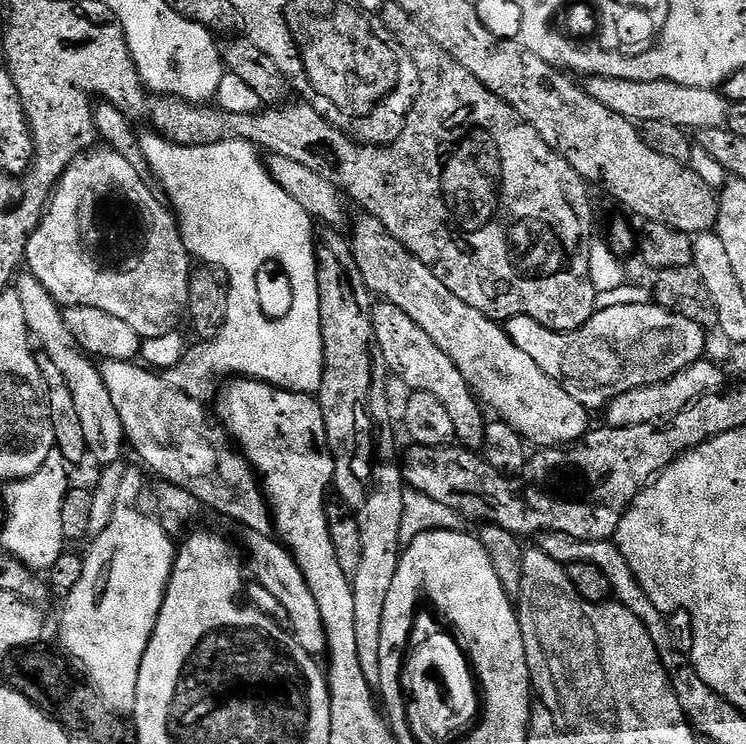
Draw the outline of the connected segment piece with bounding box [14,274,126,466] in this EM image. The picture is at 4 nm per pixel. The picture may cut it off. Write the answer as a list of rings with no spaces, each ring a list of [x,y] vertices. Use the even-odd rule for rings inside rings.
[[[31,274],[21,275],[15,281],[14,291],[22,298],[22,310],[26,314],[26,326],[35,343],[40,344],[43,355],[58,366],[62,378],[66,378],[66,386],[70,386],[70,394],[74,398],[74,406],[78,409],[78,418],[82,421],[82,431],[86,437],[89,457],[95,459],[100,466],[107,466],[121,459],[123,448],[126,448],[122,418],[118,418],[118,410],[114,410],[114,402],[110,402],[110,392],[102,382],[99,367],[85,353],[76,347],[76,340],[64,321],[61,305]]]

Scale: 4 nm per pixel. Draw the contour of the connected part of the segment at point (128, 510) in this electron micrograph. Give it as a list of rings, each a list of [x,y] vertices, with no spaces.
[[[130,466],[122,479],[112,521],[90,542],[80,580],[62,602],[60,618],[63,648],[88,671],[87,679],[102,702],[121,714],[136,707],[138,670],[154,634],[178,551],[155,515],[139,512],[136,500],[144,492],[144,478],[135,467]]]

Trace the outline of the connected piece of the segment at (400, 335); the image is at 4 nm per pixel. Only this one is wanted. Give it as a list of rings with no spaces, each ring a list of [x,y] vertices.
[[[376,302],[371,305],[371,310],[374,338],[378,338],[378,346],[382,349],[382,358],[389,373],[395,379],[397,376],[412,392],[434,394],[434,398],[446,406],[450,419],[454,421],[456,440],[469,450],[479,449],[484,442],[486,412],[456,364],[450,362],[450,358],[442,354],[438,346],[434,346],[430,336],[412,318],[402,314],[393,304]]]

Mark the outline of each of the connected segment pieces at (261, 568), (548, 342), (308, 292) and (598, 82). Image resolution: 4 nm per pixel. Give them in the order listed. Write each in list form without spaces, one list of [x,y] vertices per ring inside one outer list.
[[[245,531],[244,548],[252,552],[252,561],[246,568],[252,571],[252,576],[272,595],[272,600],[288,615],[287,631],[290,633],[295,647],[307,656],[320,658],[327,653],[328,639],[322,622],[322,614],[318,611],[318,604],[314,602],[314,594],[310,594],[310,586],[306,586],[306,578],[302,570],[296,565],[288,549],[277,539],[269,536],[259,536],[257,532]]]
[[[651,302],[602,309],[573,332],[551,332],[525,316],[507,321],[506,331],[514,346],[522,354],[530,354],[570,398],[589,410],[604,410],[614,398],[635,388],[666,382],[701,359],[705,352],[700,324],[699,319],[679,316]]]
[[[147,135],[140,136],[140,149],[152,167],[153,177],[157,181],[160,179],[163,195],[178,217],[180,237],[189,257],[205,260],[205,265],[211,267],[222,267],[229,275],[229,284],[226,322],[215,340],[197,343],[197,348],[190,349],[181,358],[184,340],[182,332],[177,330],[161,338],[143,341],[141,359],[146,359],[147,367],[164,372],[164,381],[174,386],[174,390],[182,390],[182,394],[201,402],[215,401],[219,376],[261,380],[287,392],[319,393],[320,375],[324,373],[324,347],[312,217],[290,198],[290,194],[286,194],[286,190],[282,190],[282,186],[278,186],[278,182],[274,182],[274,178],[270,178],[261,153],[250,143],[234,140],[227,144],[184,148],[181,144],[168,143],[163,136]]]
[[[589,75],[582,87],[590,94],[590,98],[598,98],[606,110],[614,110],[614,114],[622,114],[622,118],[639,126],[642,122],[670,122],[670,126],[678,126],[693,133],[702,130],[723,128],[728,122],[730,102],[723,91],[715,88],[699,88],[698,86],[682,86],[669,80],[654,82],[634,82],[626,78],[606,78]]]

